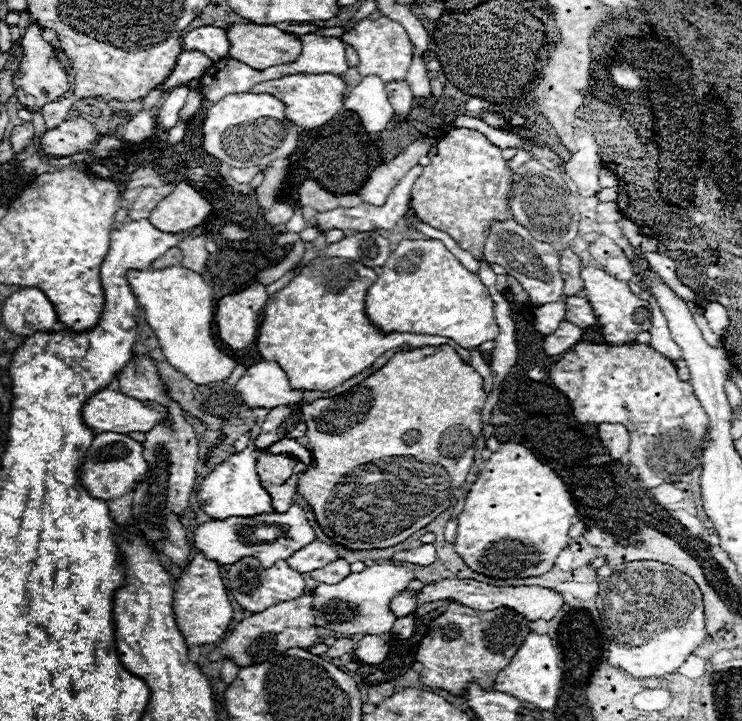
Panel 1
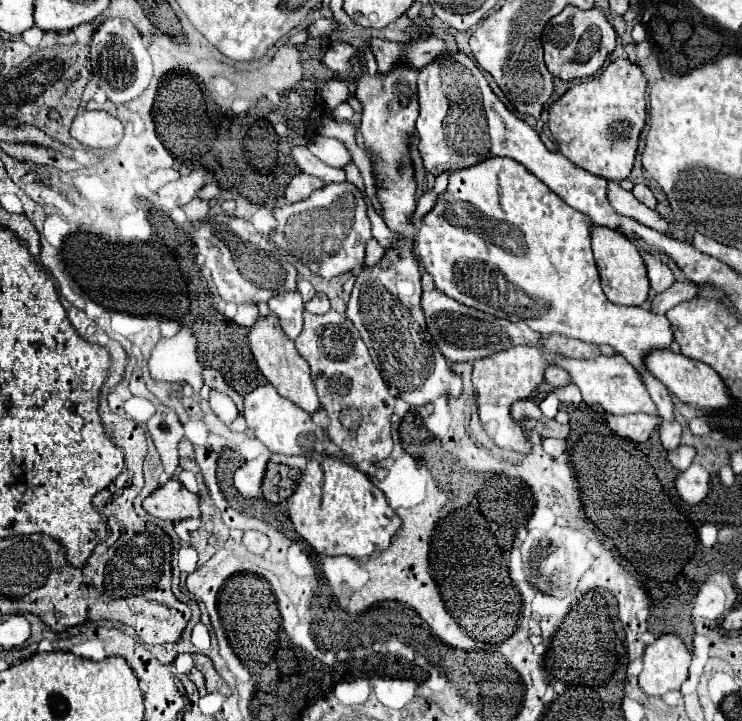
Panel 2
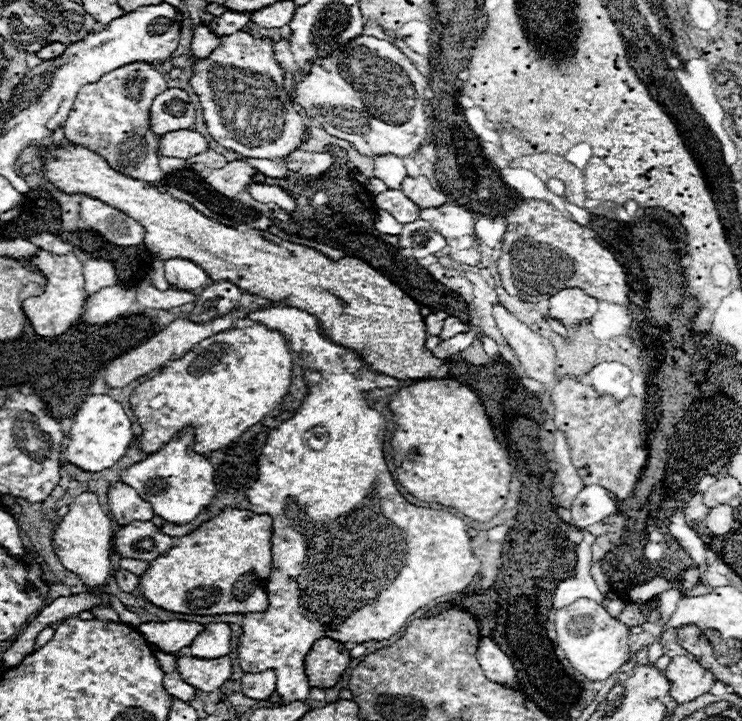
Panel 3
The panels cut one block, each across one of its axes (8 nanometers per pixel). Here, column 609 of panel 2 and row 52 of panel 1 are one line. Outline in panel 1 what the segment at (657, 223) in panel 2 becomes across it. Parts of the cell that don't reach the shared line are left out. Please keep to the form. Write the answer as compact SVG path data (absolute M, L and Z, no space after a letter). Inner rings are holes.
M182 52L178 56L178 62L176 62L172 74L164 82L164 92L172 92L174 88L180 88L188 80L198 78L210 66L212 66L212 60L208 60L208 56L204 56L202 52Z

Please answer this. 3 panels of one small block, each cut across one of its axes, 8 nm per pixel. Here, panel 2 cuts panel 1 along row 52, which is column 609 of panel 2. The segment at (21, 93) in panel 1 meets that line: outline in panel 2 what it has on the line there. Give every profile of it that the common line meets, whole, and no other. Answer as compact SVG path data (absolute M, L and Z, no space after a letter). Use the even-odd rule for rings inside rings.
M566 6L558 16L554 16L544 28L544 62L552 76L572 82L576 78L586 78L596 74L606 58L616 48L616 32L608 18L598 10L580 10L576 6Z

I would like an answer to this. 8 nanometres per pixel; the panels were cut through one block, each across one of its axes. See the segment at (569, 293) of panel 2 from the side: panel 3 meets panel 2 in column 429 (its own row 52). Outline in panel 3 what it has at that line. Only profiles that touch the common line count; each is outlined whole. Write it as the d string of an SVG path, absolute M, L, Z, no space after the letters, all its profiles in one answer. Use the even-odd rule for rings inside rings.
M236 32L232 36L222 36L222 46L216 48L208 58L198 60L196 74L190 78L190 86L198 94L202 104L202 116L208 126L210 136L228 150L234 150L248 158L286 158L290 152L298 150L302 144L302 116L294 110L290 98L290 86L284 70L274 60L272 42L252 38L246 32Z

